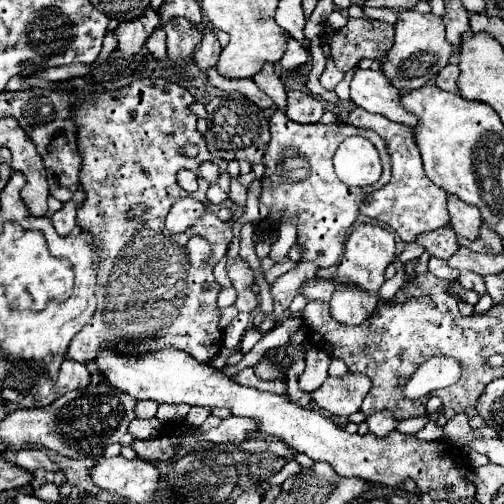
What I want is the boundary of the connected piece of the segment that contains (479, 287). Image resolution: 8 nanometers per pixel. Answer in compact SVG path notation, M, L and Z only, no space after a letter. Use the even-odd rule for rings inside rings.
M463 270L459 274L459 284L465 288L465 290L475 290L479 296L485 294L485 282L483 282L483 276L475 274L475 272L469 272L469 270Z

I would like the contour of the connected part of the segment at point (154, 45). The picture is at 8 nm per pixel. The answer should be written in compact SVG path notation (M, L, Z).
M155 28L155 32L147 38L147 50L159 60L167 58L167 46L165 46L165 32L163 32L163 28Z

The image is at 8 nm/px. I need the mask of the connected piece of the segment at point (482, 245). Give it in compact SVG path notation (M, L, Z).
M483 224L483 226L481 226L481 230L479 230L479 238L477 238L475 242L469 242L469 240L459 238L459 244L461 244L461 246L467 246L467 248L471 248L471 250L503 252L503 244L501 244L499 234L495 234L487 224Z

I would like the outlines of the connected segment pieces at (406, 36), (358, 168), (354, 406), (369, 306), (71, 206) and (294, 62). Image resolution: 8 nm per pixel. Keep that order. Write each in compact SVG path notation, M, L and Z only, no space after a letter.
M403 10L399 12L397 24L395 24L395 42L381 60L381 72L401 92L415 90L431 82L437 76L437 72L449 62L451 54L453 54L453 48L445 40L445 26L443 26L441 16Z
M347 138L339 144L333 166L339 180L346 185L364 187L377 182L381 178L381 162L375 146L365 140L365 146L353 144L355 138Z
M347 374L343 378L327 378L325 384L311 394L311 398L321 410L335 416L349 416L359 410L369 388L371 380L367 376Z
M339 284L331 298L331 316L341 324L361 324L377 306L377 296L371 292L363 292L363 288L347 288L347 284Z
M79 188L79 190L75 192L75 196L73 196L69 202L65 202L59 212L55 212L55 214L51 216L53 226L55 226L55 230L57 230L61 236L67 236L67 234L73 232L73 228L77 226L77 208L83 204L83 200L85 200L85 192Z
M289 38L287 52L281 58L281 66L283 68L297 68L297 66L303 66L307 60L309 60L307 48L301 42L297 42L295 38Z

